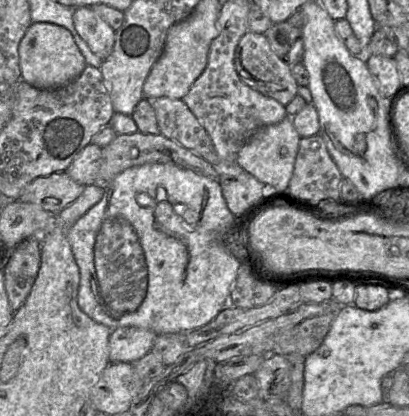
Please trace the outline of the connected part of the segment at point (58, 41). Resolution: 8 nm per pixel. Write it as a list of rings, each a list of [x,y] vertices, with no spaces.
[[[32,23],[18,47],[21,80],[38,89],[58,89],[75,80],[87,66],[66,28],[52,23]]]

